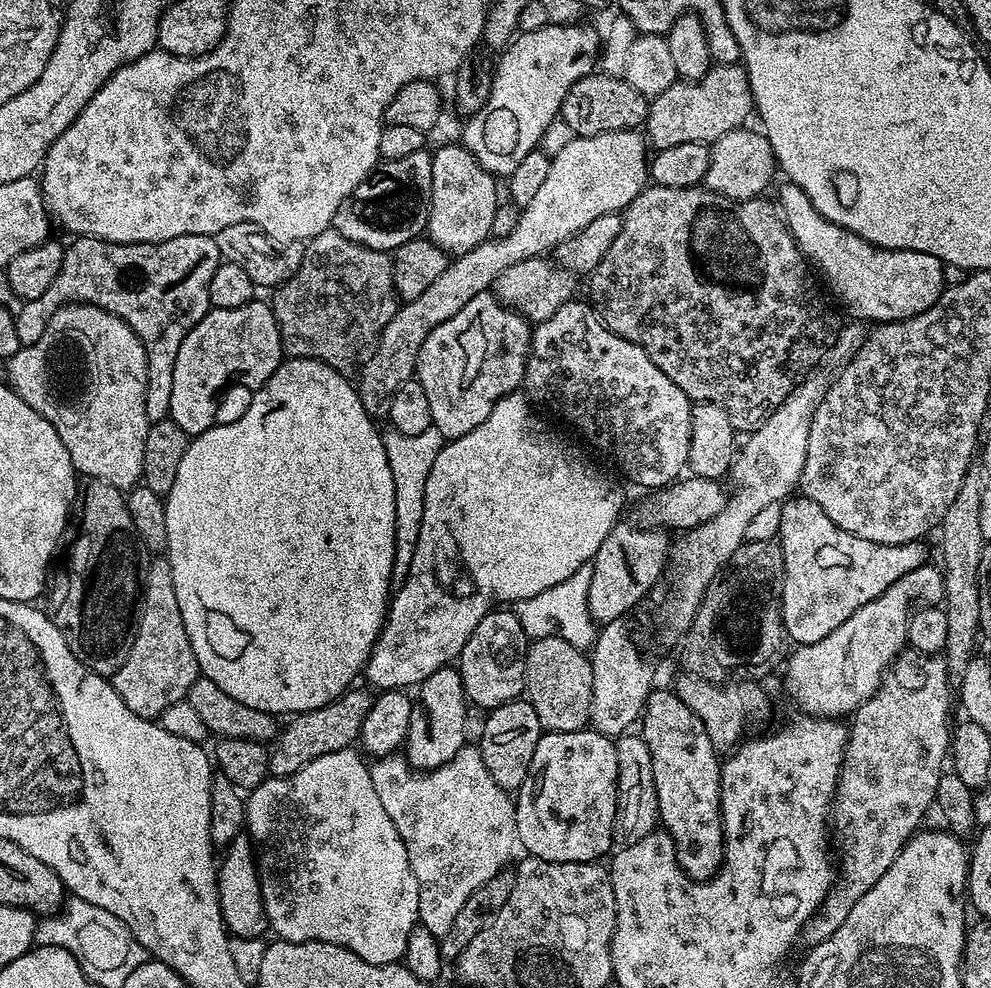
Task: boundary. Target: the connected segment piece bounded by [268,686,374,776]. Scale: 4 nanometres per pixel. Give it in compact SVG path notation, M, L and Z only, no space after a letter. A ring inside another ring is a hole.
M353 687L332 704L318 710L295 713L287 721L289 724L279 729L271 745L268 753L269 773L274 776L293 776L298 770L302 770L302 766L314 762L314 758L322 758L322 754L334 754L334 750L352 748L359 741L366 714L370 714L372 709L373 693L367 687L364 688Z

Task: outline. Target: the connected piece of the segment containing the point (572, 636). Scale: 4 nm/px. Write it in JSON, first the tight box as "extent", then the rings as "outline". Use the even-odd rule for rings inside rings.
{"extent":[514,563,598,650],"outline":[[[591,563],[582,565],[570,578],[558,582],[558,586],[550,586],[550,590],[542,590],[542,594],[534,594],[534,598],[517,600],[514,604],[516,617],[522,622],[524,633],[530,638],[538,636],[561,636],[570,642],[570,646],[581,650],[591,649],[596,643],[598,625],[592,619],[588,609],[588,591],[592,577]]]}

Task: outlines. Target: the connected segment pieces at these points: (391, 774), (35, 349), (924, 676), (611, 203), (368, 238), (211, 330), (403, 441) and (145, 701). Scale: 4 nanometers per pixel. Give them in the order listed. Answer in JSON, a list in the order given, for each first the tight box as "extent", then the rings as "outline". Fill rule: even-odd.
[{"extent":[370,746,518,937],"outline":[[[476,746],[460,748],[450,762],[427,770],[413,768],[400,754],[382,756],[371,761],[370,778],[386,814],[390,814],[390,822],[394,822],[406,846],[414,878],[418,878],[420,924],[431,936],[442,937],[454,926],[454,918],[458,918],[458,910],[466,906],[466,898],[470,898],[478,886],[490,882],[494,874],[505,871],[507,864],[504,863],[511,858],[512,847],[515,849],[518,844],[513,797],[498,786]]]},{"extent":[7,302,150,490],"outline":[[[73,302],[50,318],[38,342],[7,357],[7,383],[62,438],[81,477],[93,476],[127,490],[141,483],[142,454],[150,421],[146,418],[148,355],[122,318],[90,302]]]},{"extent":[802,650,954,946],"outline":[[[908,650],[897,656],[896,661],[888,667],[888,671],[884,674],[884,679],[880,681],[878,690],[872,697],[869,700],[865,700],[855,712],[851,713],[850,721],[852,720],[852,724],[850,723],[848,743],[844,746],[844,760],[840,764],[840,777],[836,783],[836,797],[832,799],[832,810],[830,813],[831,827],[834,829],[835,835],[836,832],[840,835],[840,848],[844,851],[844,872],[842,868],[842,879],[833,884],[828,892],[828,897],[820,905],[820,909],[804,925],[802,936],[805,941],[809,940],[809,945],[815,946],[826,942],[826,938],[830,938],[830,934],[834,934],[834,930],[838,930],[838,926],[842,926],[842,922],[846,922],[846,914],[850,914],[850,910],[854,910],[854,902],[858,902],[858,898],[862,898],[862,894],[866,894],[866,890],[870,890],[870,886],[874,886],[874,882],[878,882],[878,878],[882,878],[882,874],[886,874],[886,870],[890,870],[894,858],[898,858],[898,854],[903,850],[908,839],[916,835],[918,829],[923,825],[920,823],[923,822],[924,815],[928,812],[928,807],[931,809],[935,805],[938,782],[945,771],[946,761],[950,756],[950,741],[954,727],[954,719],[952,720],[951,716],[952,704],[954,708],[954,688],[950,683],[948,665],[944,656],[940,654],[925,656],[921,653]]]},{"extent":[358,128,650,418],"outline":[[[627,128],[617,132],[568,138],[566,146],[551,157],[549,174],[543,180],[539,191],[536,191],[530,204],[521,207],[518,226],[514,226],[514,230],[510,230],[508,236],[483,240],[478,246],[474,246],[474,250],[463,252],[461,256],[455,257],[446,266],[446,270],[442,270],[442,274],[438,274],[438,278],[434,278],[434,283],[424,293],[418,294],[418,298],[401,303],[397,307],[394,318],[381,330],[380,339],[376,341],[374,351],[363,361],[364,369],[362,369],[363,364],[359,369],[359,372],[361,371],[360,380],[358,379],[360,401],[369,416],[373,418],[387,417],[392,395],[398,390],[398,386],[413,379],[418,362],[418,350],[422,350],[422,342],[426,342],[426,334],[430,334],[430,330],[434,330],[434,326],[446,322],[446,318],[454,318],[454,314],[458,314],[458,310],[462,310],[462,306],[466,306],[466,302],[470,302],[470,298],[489,291],[498,278],[498,274],[502,274],[502,270],[506,270],[506,266],[514,266],[514,262],[522,262],[531,256],[544,256],[551,253],[563,240],[578,234],[578,230],[590,226],[590,222],[594,222],[594,218],[602,218],[602,214],[620,212],[627,208],[628,203],[638,193],[644,191],[649,180],[650,148],[645,137],[639,131]]]},{"extent":[332,150,432,254],"outline":[[[428,150],[409,154],[406,158],[383,161],[360,183],[358,190],[338,206],[332,228],[342,234],[342,238],[350,238],[350,242],[389,254],[395,253],[398,246],[423,237],[428,227],[432,197],[431,165],[432,152]]]},{"extent":[168,298,285,437],"outline":[[[254,298],[248,304],[233,308],[212,308],[186,334],[182,346],[178,346],[178,362],[174,362],[174,390],[170,394],[170,410],[168,415],[188,437],[200,436],[213,424],[217,423],[216,411],[220,408],[220,395],[231,384],[241,384],[247,390],[261,388],[278,370],[280,361],[285,359],[282,338],[278,330],[278,322],[272,313],[271,303]]]},{"extent":[383,428,446,549],"outline":[[[437,428],[422,430],[422,434],[402,434],[395,430],[383,433],[386,458],[390,462],[390,474],[394,474],[394,516],[396,518],[397,549],[412,549],[416,545],[420,529],[420,515],[424,505],[424,487],[430,466],[438,458],[446,441]],[[405,547],[405,548],[404,548]]]},{"extent":[111,558,200,721],"outline":[[[156,558],[148,565],[142,581],[142,595],[138,605],[138,623],[134,646],[126,654],[126,662],[111,673],[113,690],[143,720],[155,721],[166,706],[185,699],[200,676],[200,667],[194,658],[190,638],[182,626],[182,610],[178,610],[178,597],[174,594],[174,578],[167,559]]]}]

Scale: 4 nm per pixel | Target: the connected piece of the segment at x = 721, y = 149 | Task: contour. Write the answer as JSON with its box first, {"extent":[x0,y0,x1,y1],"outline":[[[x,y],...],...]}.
{"extent":[702,126,778,200],"outline":[[[751,126],[735,128],[730,134],[722,134],[712,143],[710,166],[706,170],[702,184],[712,192],[720,192],[731,200],[755,200],[768,188],[772,175],[777,175],[778,165],[772,146],[763,131]]]}

